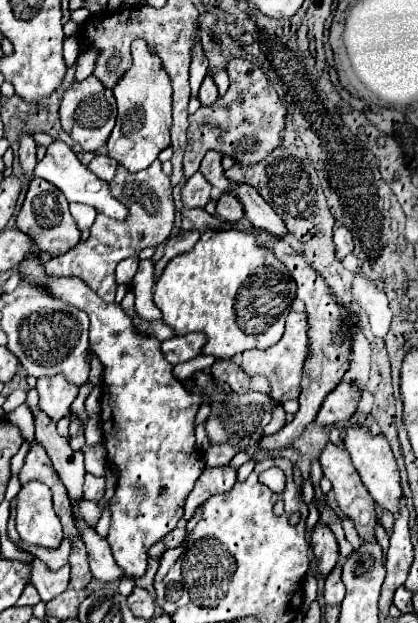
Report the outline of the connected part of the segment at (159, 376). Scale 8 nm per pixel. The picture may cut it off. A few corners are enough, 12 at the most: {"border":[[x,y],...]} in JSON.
{"border":[[80,278],[22,280],[90,316],[116,468],[108,544],[126,576],[184,516],[206,468],[202,396],[160,342]]}

